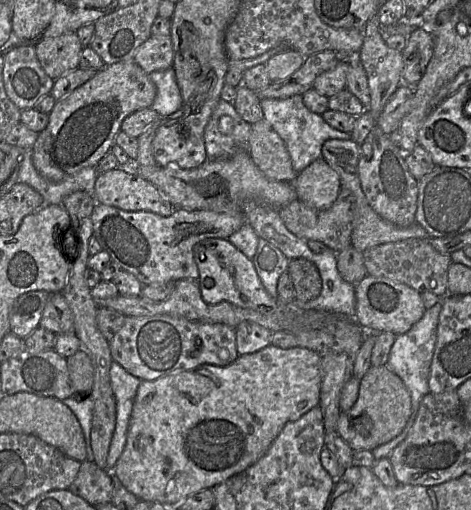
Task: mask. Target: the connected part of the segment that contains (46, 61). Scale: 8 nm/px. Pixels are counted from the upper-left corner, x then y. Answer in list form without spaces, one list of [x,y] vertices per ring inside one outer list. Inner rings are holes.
[[[69,32],[37,43],[35,50],[43,70],[55,80],[78,68],[83,46],[76,32]]]

